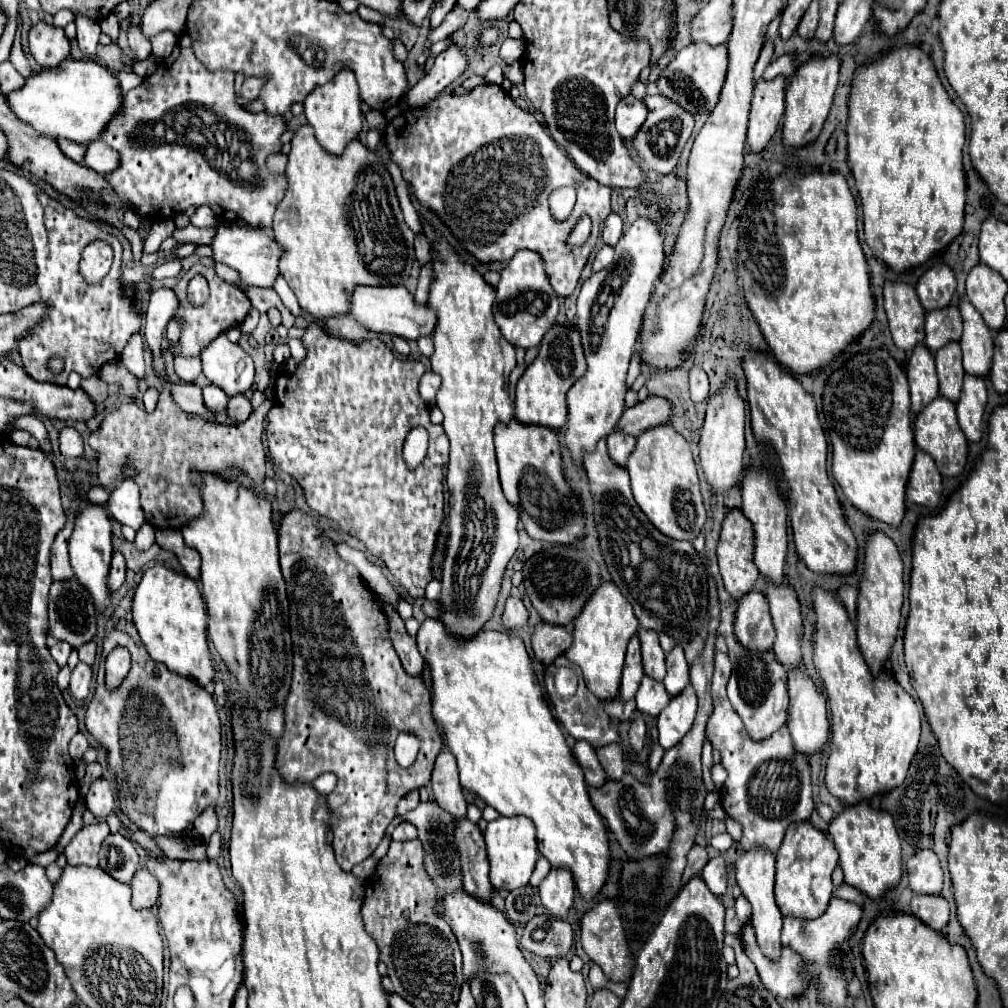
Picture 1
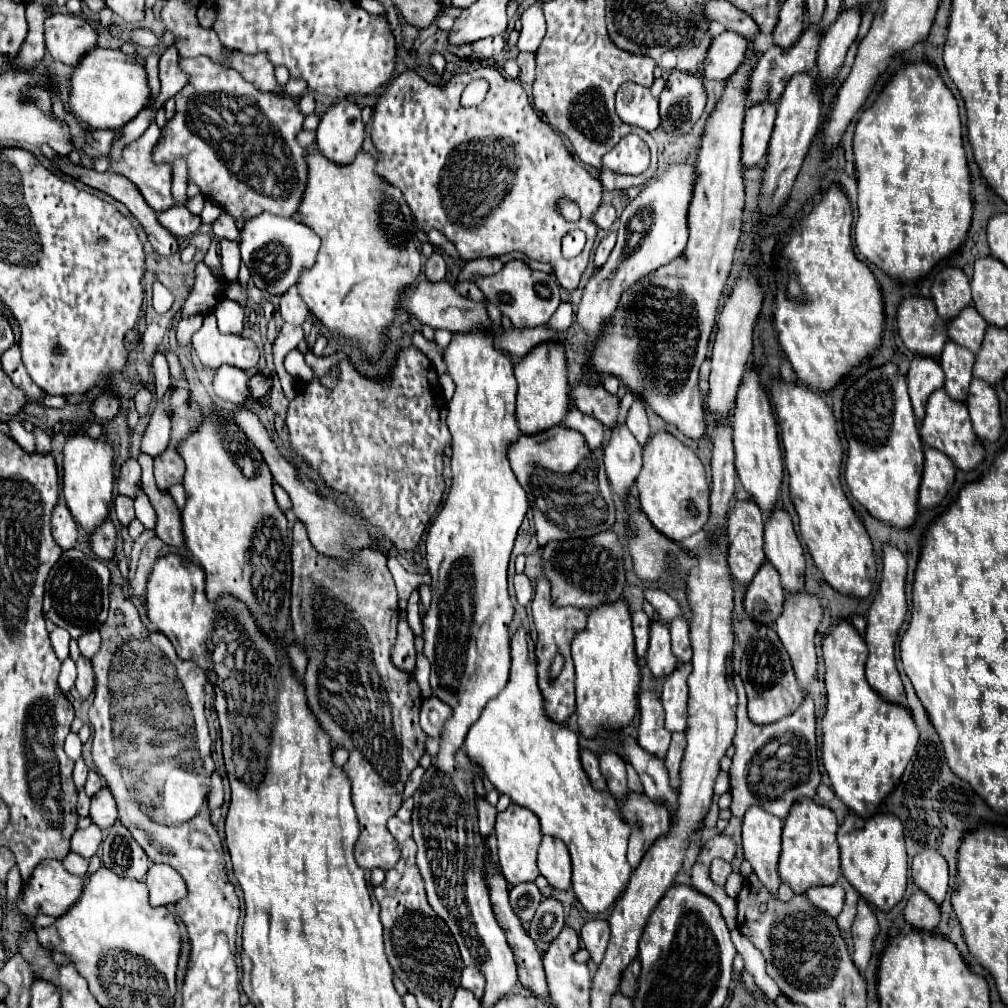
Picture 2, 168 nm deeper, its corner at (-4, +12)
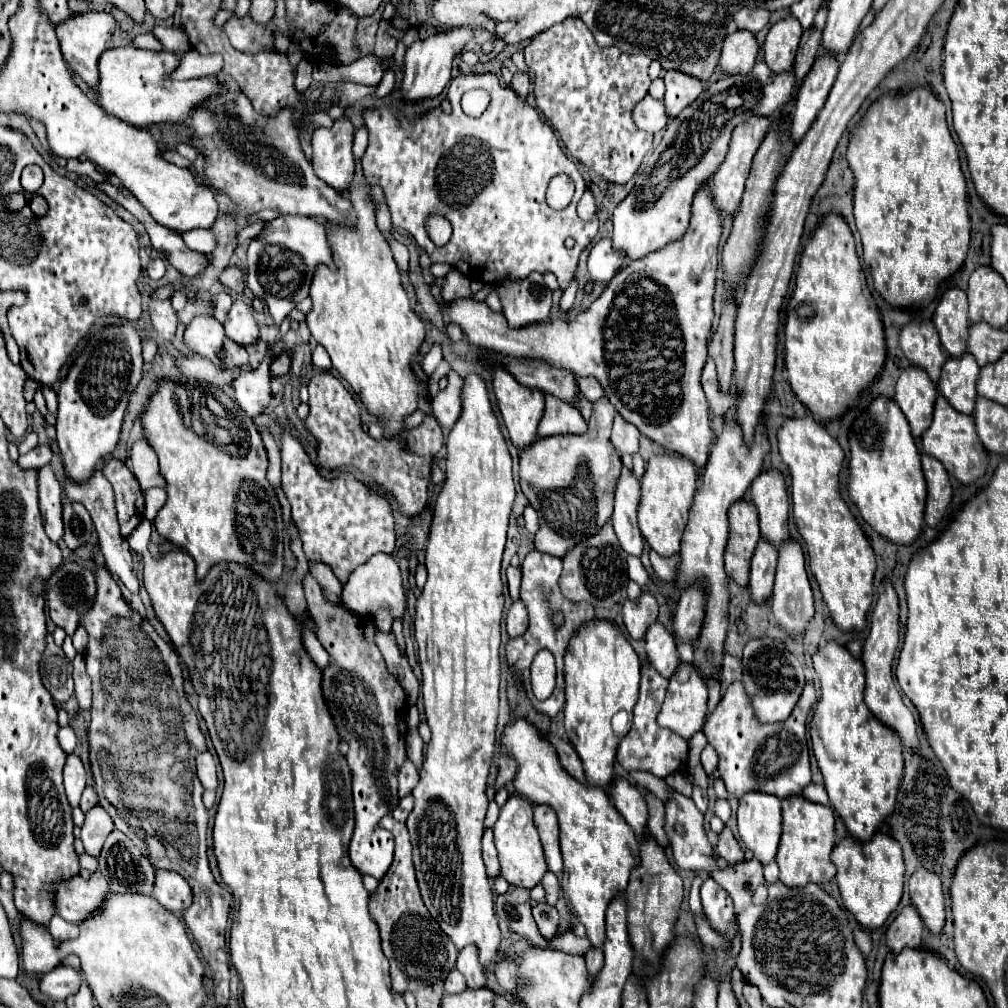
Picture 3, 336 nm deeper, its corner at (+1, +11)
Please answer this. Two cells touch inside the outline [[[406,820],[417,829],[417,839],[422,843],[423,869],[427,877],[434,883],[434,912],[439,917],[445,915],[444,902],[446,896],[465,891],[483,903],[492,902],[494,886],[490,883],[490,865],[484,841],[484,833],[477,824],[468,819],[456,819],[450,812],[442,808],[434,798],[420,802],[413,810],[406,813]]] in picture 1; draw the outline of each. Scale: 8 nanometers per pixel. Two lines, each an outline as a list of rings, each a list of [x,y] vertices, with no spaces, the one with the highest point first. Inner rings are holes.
[[[431,798],[427,802],[420,802],[413,810],[406,813],[406,820],[417,829],[417,839],[422,843],[424,850],[423,869],[426,869],[427,877],[431,883],[434,883],[436,891],[434,912],[439,917],[443,917],[446,896],[464,891],[461,861],[458,846],[455,844],[457,819],[445,808],[442,808],[434,798]]]
[[[457,819],[455,844],[461,861],[464,891],[483,903],[492,902],[494,886],[490,883],[490,865],[484,833],[468,819]]]

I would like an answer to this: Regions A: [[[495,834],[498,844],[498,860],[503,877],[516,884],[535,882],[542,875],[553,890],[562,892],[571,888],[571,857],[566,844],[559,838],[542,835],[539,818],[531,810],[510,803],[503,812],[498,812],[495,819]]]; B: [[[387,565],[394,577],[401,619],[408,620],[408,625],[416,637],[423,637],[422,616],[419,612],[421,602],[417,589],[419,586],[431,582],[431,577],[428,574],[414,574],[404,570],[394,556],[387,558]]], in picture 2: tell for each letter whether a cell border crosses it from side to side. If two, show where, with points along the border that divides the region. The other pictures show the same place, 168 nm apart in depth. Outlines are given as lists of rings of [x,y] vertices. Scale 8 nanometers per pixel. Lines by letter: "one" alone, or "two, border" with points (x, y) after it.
A: two, border (543, 835), (536, 852), (536, 865), (540, 873)
B: two, border (416, 590), (409, 595), (405, 604), (405, 618)

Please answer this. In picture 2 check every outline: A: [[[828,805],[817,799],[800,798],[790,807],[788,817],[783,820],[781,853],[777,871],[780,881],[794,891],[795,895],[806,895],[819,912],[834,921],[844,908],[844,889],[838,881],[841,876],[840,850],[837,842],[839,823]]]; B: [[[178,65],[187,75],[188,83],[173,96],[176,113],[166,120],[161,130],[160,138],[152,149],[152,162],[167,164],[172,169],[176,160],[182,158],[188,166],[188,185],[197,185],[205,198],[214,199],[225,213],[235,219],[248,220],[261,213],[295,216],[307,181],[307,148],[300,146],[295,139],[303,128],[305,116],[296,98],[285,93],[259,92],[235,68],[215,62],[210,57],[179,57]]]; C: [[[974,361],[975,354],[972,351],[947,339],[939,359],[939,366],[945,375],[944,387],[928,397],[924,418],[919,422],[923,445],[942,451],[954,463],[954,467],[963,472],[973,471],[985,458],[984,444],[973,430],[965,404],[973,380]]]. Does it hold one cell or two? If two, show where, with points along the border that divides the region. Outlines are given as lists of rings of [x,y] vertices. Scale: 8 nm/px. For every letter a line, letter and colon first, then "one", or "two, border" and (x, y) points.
A: two, border (836, 883), (812, 886), (806, 894)
B: one
C: two, border (943, 388), (951, 397), (964, 403)

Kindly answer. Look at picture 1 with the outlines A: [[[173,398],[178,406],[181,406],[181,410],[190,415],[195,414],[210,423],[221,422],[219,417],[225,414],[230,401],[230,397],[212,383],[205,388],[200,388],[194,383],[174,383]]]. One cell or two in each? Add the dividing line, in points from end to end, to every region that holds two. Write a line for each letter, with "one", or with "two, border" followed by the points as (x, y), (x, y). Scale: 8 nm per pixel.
A: two, border (203, 388), (202, 398), (205, 405), (218, 417)

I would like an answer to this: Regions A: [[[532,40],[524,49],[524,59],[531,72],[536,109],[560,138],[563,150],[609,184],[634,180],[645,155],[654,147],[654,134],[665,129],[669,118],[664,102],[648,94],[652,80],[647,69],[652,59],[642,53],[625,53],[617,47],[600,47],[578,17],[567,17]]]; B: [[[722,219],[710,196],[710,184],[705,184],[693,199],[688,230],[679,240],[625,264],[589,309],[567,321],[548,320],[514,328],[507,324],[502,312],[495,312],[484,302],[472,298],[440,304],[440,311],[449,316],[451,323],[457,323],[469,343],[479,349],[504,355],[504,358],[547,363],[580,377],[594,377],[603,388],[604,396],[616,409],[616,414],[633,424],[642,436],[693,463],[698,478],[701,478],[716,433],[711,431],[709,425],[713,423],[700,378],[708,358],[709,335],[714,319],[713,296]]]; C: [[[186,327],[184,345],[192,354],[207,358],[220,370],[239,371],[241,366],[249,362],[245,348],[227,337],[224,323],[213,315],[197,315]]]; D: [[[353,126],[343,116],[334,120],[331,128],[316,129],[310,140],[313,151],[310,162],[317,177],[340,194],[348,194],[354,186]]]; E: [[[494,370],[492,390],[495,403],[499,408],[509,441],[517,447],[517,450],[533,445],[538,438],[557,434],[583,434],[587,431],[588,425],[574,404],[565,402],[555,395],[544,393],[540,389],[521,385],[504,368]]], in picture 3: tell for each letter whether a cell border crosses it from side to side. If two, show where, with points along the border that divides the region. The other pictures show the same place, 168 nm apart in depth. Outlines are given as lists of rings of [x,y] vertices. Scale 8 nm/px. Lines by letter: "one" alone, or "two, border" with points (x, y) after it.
A: two, border (647, 94), (634, 106), (632, 119), (641, 129), (653, 134)
B: one
C: one
D: one
E: two, border (544, 393), (543, 414), (536, 429), (538, 437)

